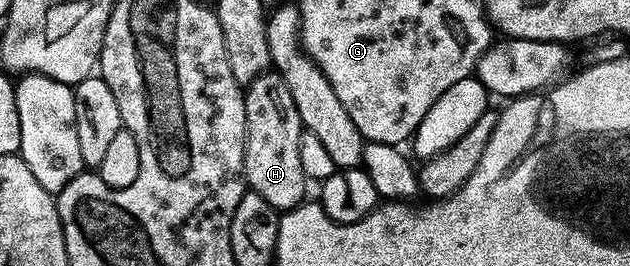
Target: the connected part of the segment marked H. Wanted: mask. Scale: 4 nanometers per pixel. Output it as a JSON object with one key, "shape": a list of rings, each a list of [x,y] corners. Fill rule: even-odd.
{"shape":[[[275,70],[262,72],[252,84],[246,85],[243,101],[247,115],[247,145],[243,159],[246,187],[261,194],[261,198],[277,210],[296,208],[304,203],[309,177],[301,170],[299,149],[305,127],[298,116],[286,78]]]}

